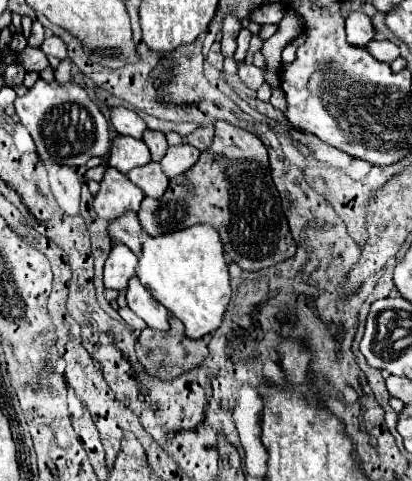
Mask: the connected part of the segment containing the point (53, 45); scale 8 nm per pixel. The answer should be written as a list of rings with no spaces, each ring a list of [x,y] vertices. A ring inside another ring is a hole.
[[[47,35],[39,49],[41,49],[45,55],[53,55],[53,57],[57,57],[59,61],[63,61],[63,59],[67,59],[67,57],[69,57],[67,45],[65,45],[59,37],[55,37],[55,35]]]

